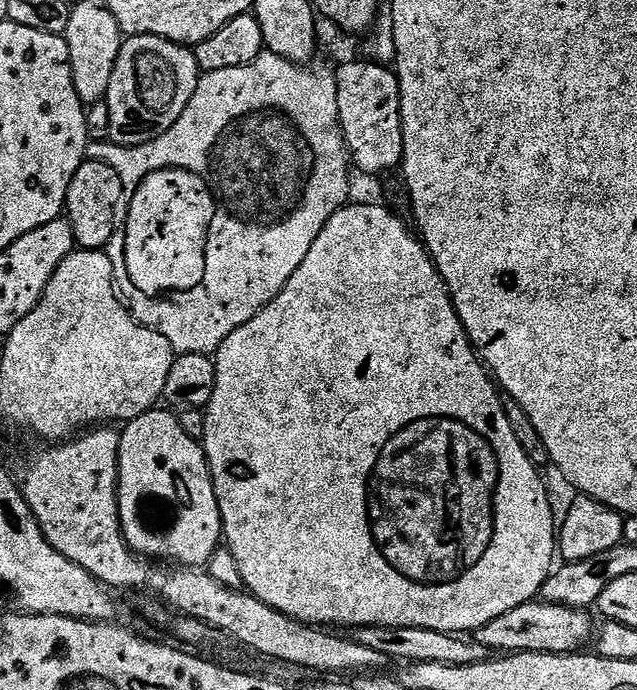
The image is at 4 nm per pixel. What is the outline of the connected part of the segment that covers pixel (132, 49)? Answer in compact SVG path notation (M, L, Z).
M128 36L120 47L118 62L114 62L114 74L110 74L108 140L124 148L137 148L166 134L194 98L201 75L191 47L161 36Z

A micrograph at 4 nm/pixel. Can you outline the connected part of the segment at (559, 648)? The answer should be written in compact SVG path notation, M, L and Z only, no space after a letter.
M533 602L514 606L506 614L486 622L486 626L476 629L474 638L494 654L511 654L513 652L566 652L579 653L593 643L594 624L589 613L582 608L571 608L561 604Z

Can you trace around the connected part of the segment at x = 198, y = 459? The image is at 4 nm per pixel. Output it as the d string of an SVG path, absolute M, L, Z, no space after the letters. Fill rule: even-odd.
M153 410L136 416L133 420L127 421L123 425L120 432L120 453L118 454L118 466L120 473L118 474L118 514L120 515L120 529L126 538L126 542L132 547L136 555L143 558L151 558L156 562L171 562L176 566L185 568L203 569L207 565L208 560L214 554L214 550L221 547L222 518L218 510L218 498L214 494L214 486L212 485L212 471L208 468L208 460L204 456L204 449L201 441L190 438L190 434L186 434L186 430L182 430L179 415L173 414L171 411L160 412L161 410Z

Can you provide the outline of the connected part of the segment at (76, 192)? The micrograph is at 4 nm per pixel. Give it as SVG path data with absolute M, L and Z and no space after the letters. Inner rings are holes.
M85 159L71 179L65 204L66 219L74 230L77 245L83 251L101 251L118 230L119 206L121 209L126 193L121 176L108 163ZM117 212L117 216L116 216Z

